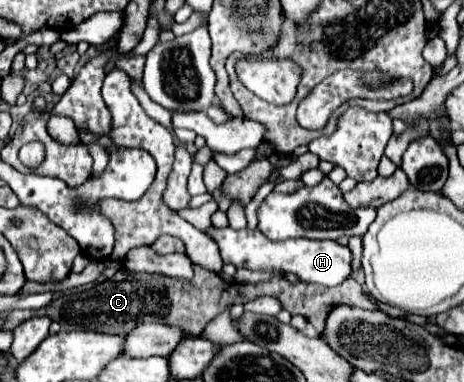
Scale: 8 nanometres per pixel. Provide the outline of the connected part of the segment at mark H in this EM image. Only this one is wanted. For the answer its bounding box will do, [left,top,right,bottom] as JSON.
[205,227,351,287]

